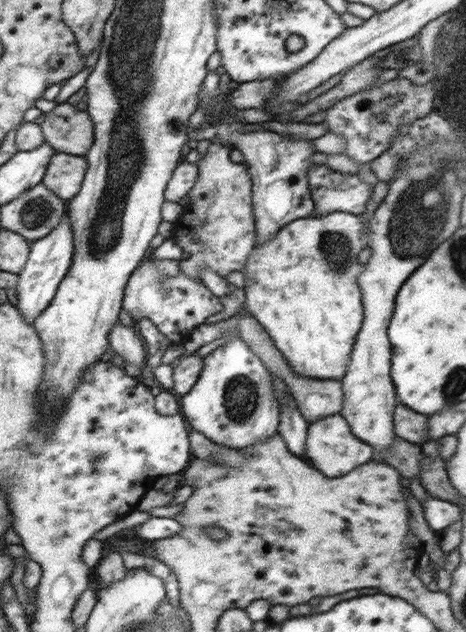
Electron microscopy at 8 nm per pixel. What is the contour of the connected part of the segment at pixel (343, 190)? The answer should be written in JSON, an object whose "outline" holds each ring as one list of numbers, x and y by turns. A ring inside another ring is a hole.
{"outline":[[357,174,345,175,338,187,312,189,315,210,313,215,322,217,330,212,346,212,359,214,366,211,366,203,373,194,372,185,358,178]]}

